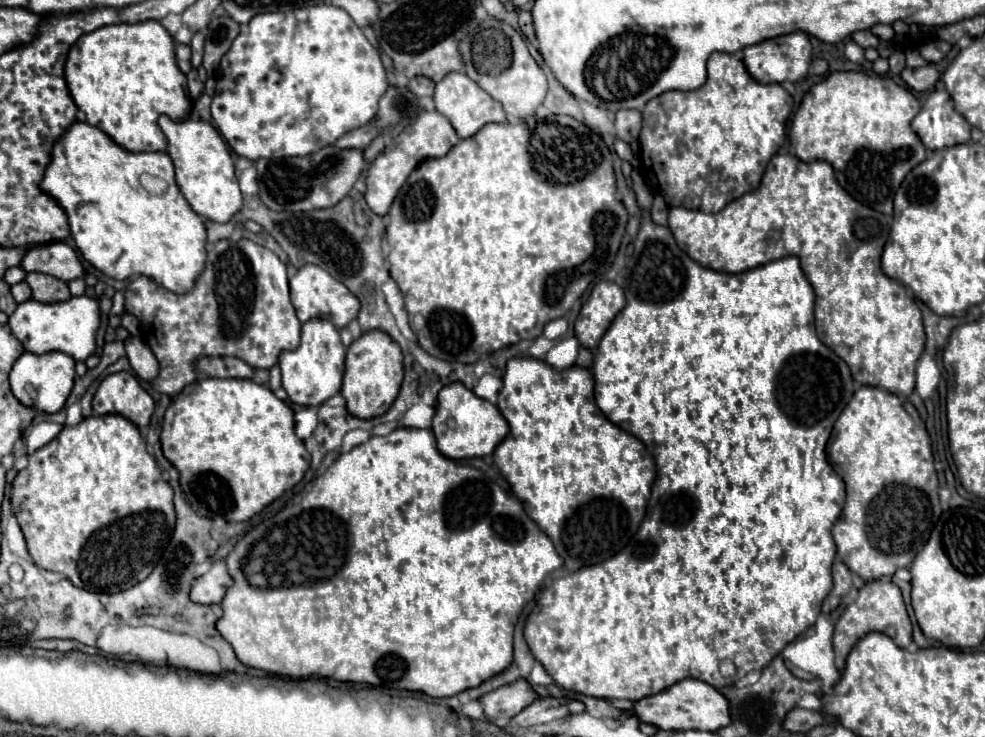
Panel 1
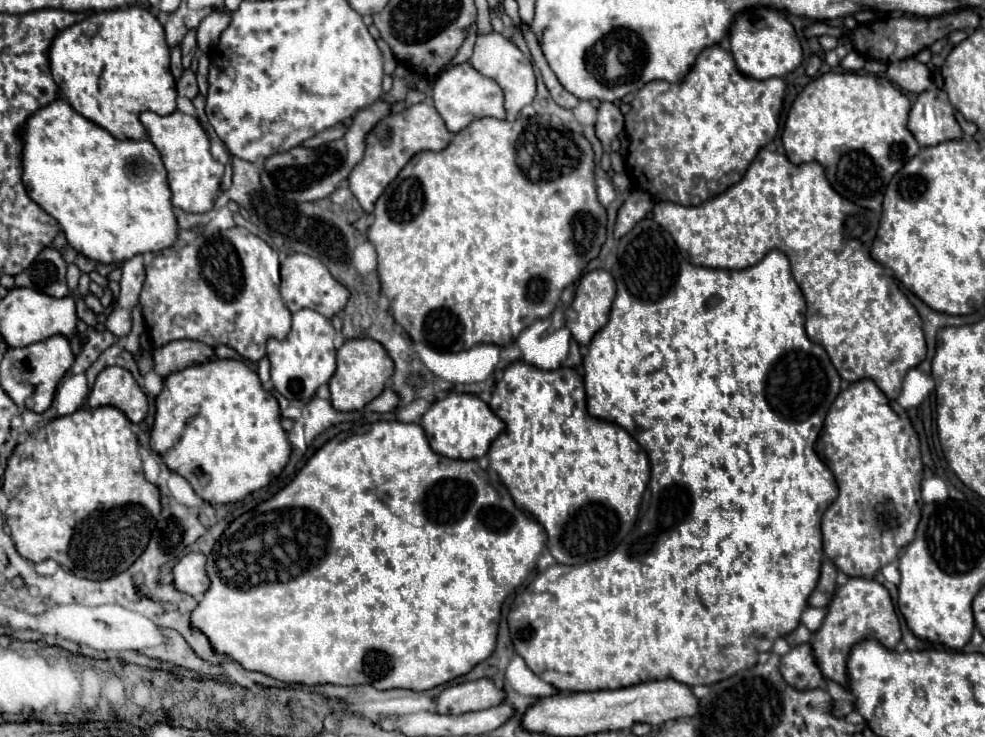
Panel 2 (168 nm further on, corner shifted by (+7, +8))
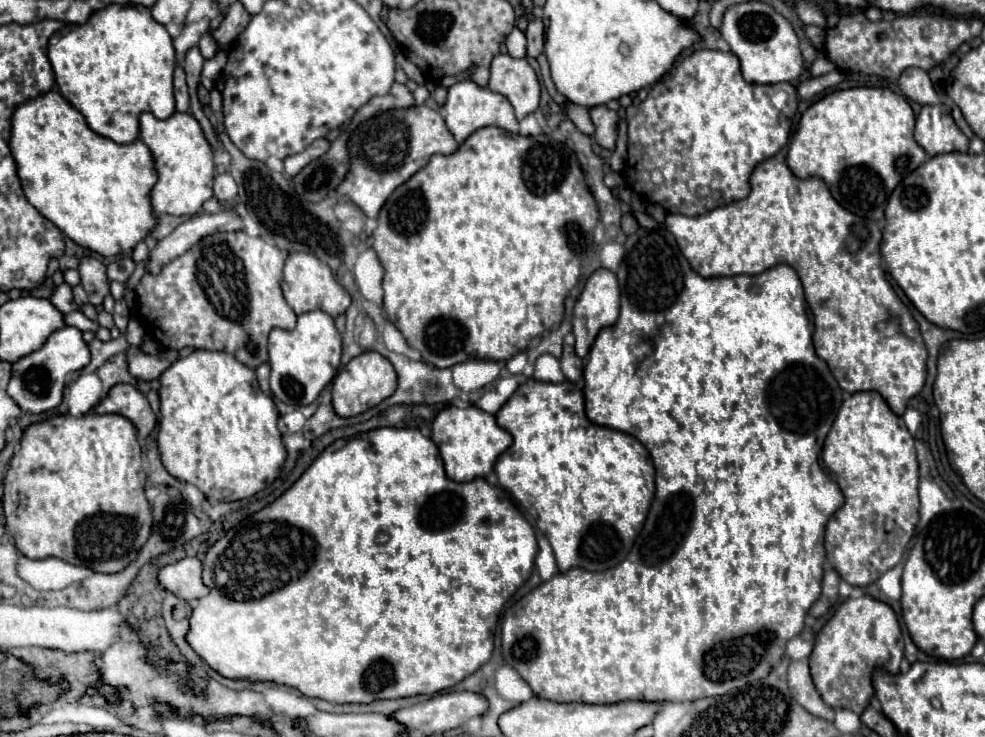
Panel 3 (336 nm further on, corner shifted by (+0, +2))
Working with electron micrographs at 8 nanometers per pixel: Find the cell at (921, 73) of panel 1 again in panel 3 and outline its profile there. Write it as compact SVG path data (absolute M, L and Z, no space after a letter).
M906 68L898 80L900 90L908 100L918 104L938 104L938 92L922 68Z

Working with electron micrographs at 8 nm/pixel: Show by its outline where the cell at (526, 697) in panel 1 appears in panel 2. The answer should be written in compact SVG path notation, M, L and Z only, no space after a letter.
M481 678L475 682L461 682L445 688L439 698L437 712L441 714L465 714L487 710L505 702L505 690L495 686L493 680Z

